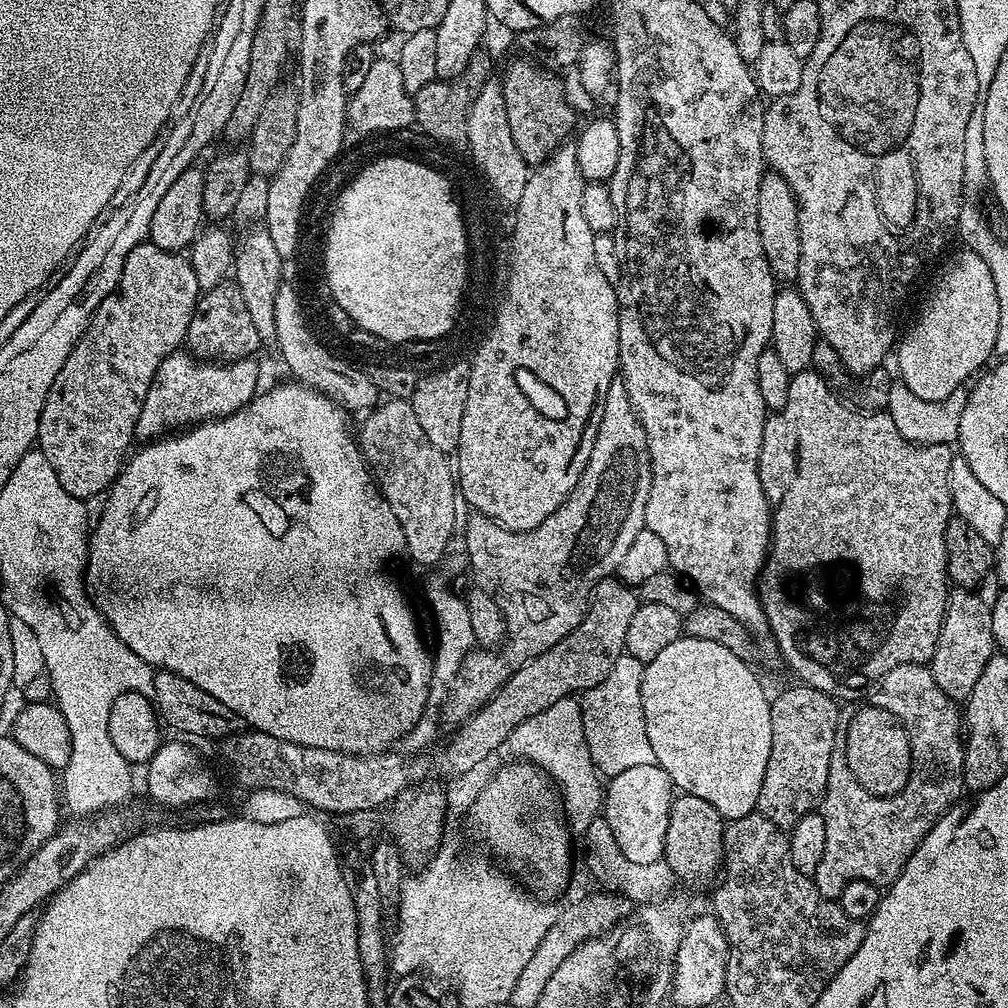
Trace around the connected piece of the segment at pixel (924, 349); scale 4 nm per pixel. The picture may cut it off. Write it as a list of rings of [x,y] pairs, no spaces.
[[[964,250],[964,253],[937,278],[924,309],[917,314],[916,321],[912,324],[912,329],[905,336],[903,333],[899,337],[894,349],[897,368],[895,371],[898,376],[900,371],[899,379],[908,387],[910,394],[918,394],[918,398],[926,398],[926,402],[936,402],[942,398],[950,398],[954,390],[965,387],[989,363],[987,360],[994,356],[997,342],[998,290],[994,290],[990,266],[982,262],[977,252]]]

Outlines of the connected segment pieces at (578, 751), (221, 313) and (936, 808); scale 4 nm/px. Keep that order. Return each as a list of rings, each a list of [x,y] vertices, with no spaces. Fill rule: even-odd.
[[[575,697],[559,699],[541,714],[534,714],[519,723],[509,736],[509,746],[518,755],[515,757],[532,763],[547,773],[558,787],[569,831],[573,835],[584,836],[592,820],[601,813],[604,782],[586,744],[579,701]]]
[[[235,282],[219,284],[207,289],[201,295],[200,301],[196,304],[194,314],[190,318],[186,348],[197,358],[207,358],[215,361],[219,361],[221,358],[224,360],[252,358],[257,355],[255,352],[262,348],[262,342],[258,338],[258,329],[254,326],[254,321],[250,318],[249,311],[246,310],[246,302],[242,299],[242,290],[238,290]]]
[[[903,664],[894,666],[884,675],[875,690],[869,691],[857,700],[860,708],[852,712],[852,716],[904,716],[908,724],[916,724],[916,776],[910,775],[903,782],[908,785],[908,796],[900,796],[900,800],[872,800],[865,795],[857,780],[849,775],[843,759],[843,741],[834,742],[834,750],[830,758],[830,774],[826,782],[826,790],[822,801],[822,815],[826,822],[826,854],[822,854],[822,862],[814,877],[818,890],[824,896],[839,898],[842,890],[855,880],[874,882],[881,886],[893,884],[902,874],[910,854],[918,850],[922,838],[928,831],[948,813],[949,808],[961,799],[960,792],[964,787],[964,745],[962,739],[962,712],[957,701],[951,700],[934,682],[931,667],[922,664]]]

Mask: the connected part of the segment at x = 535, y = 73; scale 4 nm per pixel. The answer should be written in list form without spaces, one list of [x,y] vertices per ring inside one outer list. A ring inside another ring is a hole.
[[[519,59],[509,66],[502,79],[506,122],[510,122],[510,135],[514,138],[514,146],[518,146],[518,154],[522,154],[529,166],[535,166],[573,135],[578,116],[564,100],[561,81],[557,77],[555,80],[551,71],[537,66],[531,59]]]

